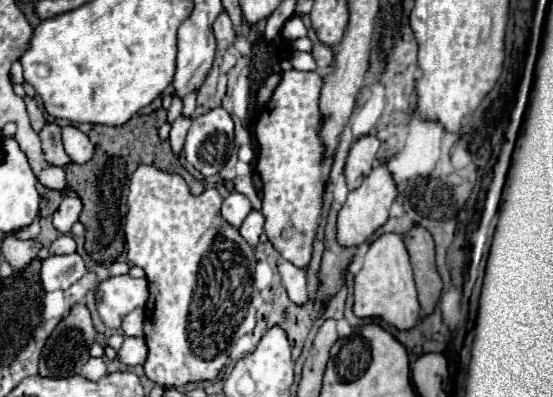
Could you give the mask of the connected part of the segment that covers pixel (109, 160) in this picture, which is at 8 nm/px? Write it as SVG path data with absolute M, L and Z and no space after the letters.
M157 109L151 115L133 117L121 127L109 127L109 125L95 125L89 133L91 143L95 145L95 157L87 161L85 165L71 165L67 181L69 187L73 187L83 201L83 211L79 221L85 225L85 251L99 263L115 261L117 255L123 251L123 227L125 227L125 213L127 213L127 193L129 193L129 177L139 165L155 165L161 171L177 173L185 179L189 191L193 195L203 193L201 181L191 177L177 157L173 155L169 141L159 141L157 129L165 123L165 109Z

